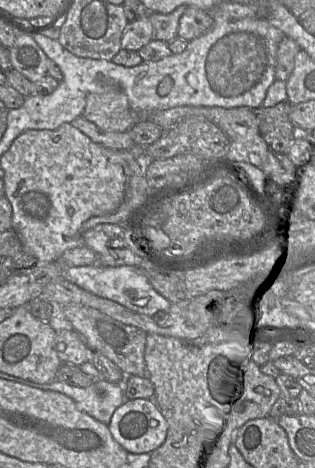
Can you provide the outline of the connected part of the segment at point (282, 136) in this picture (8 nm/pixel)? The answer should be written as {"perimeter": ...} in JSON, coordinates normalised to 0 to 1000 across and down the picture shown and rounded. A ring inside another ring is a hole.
{"perimeter":[[[902,216],[863,229],[803,233],[829,291],[857,318],[908,329],[924,301],[946,288],[917,254],[924,220]]]}

